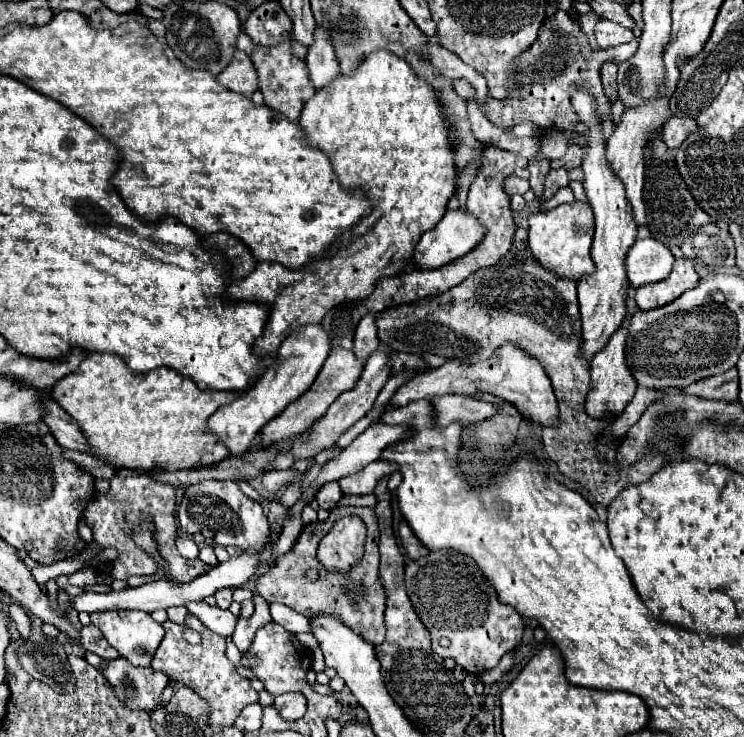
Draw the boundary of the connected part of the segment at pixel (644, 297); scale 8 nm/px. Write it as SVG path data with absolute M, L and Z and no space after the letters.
M681 257L681 259L675 259L673 271L669 273L667 279L639 287L635 301L641 311L657 309L675 301L685 291L697 287L697 283L699 283L699 275L695 273L691 261L687 257Z

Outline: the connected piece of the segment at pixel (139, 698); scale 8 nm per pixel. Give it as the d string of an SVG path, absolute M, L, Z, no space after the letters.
M85 653L85 659L107 677L127 707L153 711L161 705L161 693L169 683L165 673L151 667L135 667L125 657L105 661L95 653Z

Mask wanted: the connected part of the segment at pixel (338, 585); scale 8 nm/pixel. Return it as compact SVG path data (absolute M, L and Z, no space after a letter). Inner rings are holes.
M333 507L331 515L325 523L311 523L305 525L297 543L293 549L279 557L279 561L267 569L267 573L259 575L255 579L255 589L261 597L265 597L269 603L283 603L297 613L313 619L317 615L335 615L339 621L343 621L347 627L351 627L355 633L359 633L365 641L371 645L379 645L385 639L385 623L383 623L383 613L385 613L385 589L379 581L379 551L377 551L377 515L369 507ZM345 515L357 515L365 521L367 525L367 543L365 543L365 555L359 559L357 565L353 565L347 573L331 573L327 571L319 559L317 559L317 543L321 537L325 537L331 529L331 525L345 517ZM307 567L315 567L319 571L319 579L315 583L309 583L303 573Z

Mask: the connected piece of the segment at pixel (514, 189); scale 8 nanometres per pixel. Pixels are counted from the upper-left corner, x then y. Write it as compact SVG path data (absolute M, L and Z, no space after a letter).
M509 175L503 181L503 189L507 195L523 195L529 189L529 181L517 177L517 175Z

